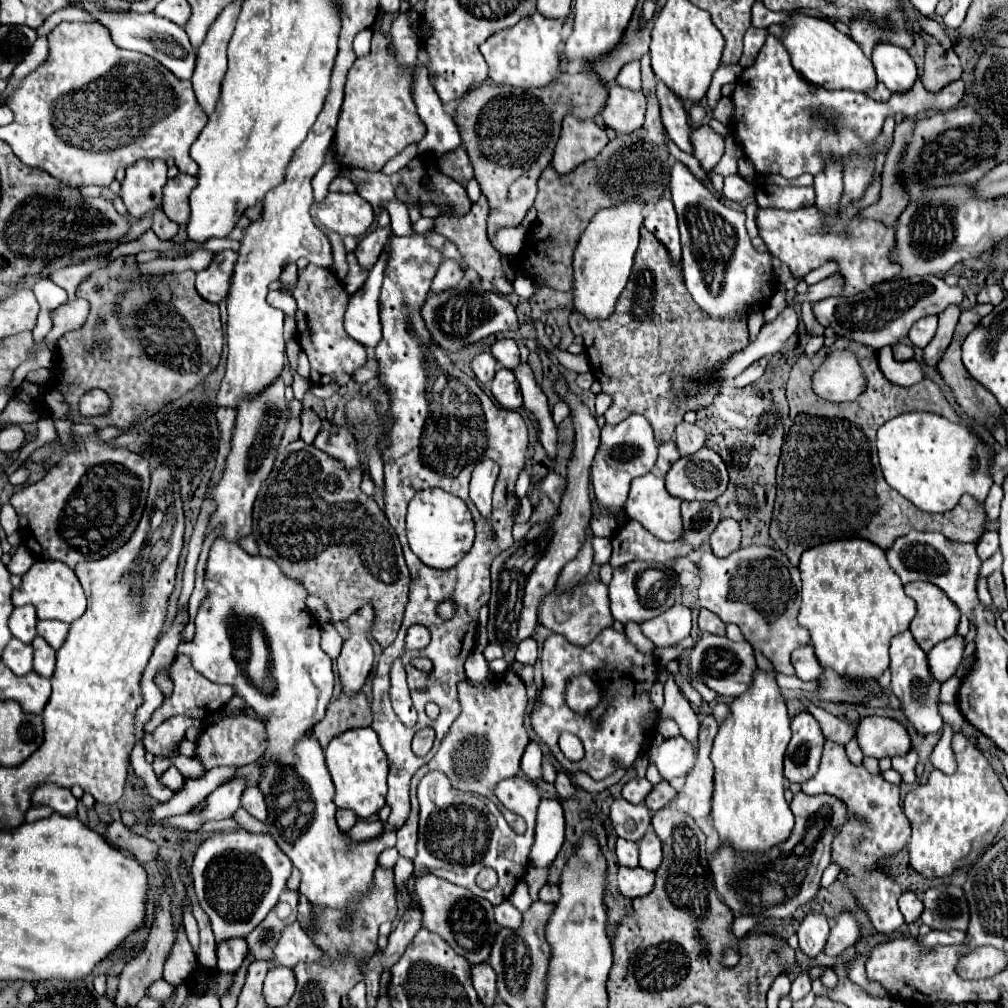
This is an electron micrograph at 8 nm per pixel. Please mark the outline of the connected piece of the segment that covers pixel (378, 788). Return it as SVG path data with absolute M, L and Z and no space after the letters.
M372 728L346 730L340 736L332 738L332 742L324 750L324 756L336 786L334 804L338 808L348 808L356 812L356 816L360 818L370 818L372 814L378 814L378 810L386 804L384 798L386 798L386 774L388 774L388 762L380 746L378 734Z

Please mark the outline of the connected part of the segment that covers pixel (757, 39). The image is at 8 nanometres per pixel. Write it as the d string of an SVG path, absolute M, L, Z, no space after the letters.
M750 26L750 28L746 30L746 34L744 34L744 54L742 54L742 58L740 58L742 68L748 68L748 66L752 64L752 60L754 60L756 54L758 54L758 50L762 48L766 36L768 36L768 30L762 30L762 28Z

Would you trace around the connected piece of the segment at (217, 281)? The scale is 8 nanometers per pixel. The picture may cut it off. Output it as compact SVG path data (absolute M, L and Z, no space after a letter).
M222 250L214 254L208 268L196 272L196 290L208 302L222 302L228 294L228 282L236 264L234 250Z

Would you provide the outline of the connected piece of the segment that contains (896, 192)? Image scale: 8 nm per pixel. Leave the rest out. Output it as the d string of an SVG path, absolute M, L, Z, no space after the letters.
M902 120L900 126L896 126L894 132L894 146L890 148L884 164L884 176L882 176L882 198L878 204L872 204L858 212L862 220L870 218L876 222L882 222L884 226L894 226L894 220L904 212L908 206L908 194L900 184L896 184L896 160L900 160L900 152L904 150L904 136L912 132L914 120Z

